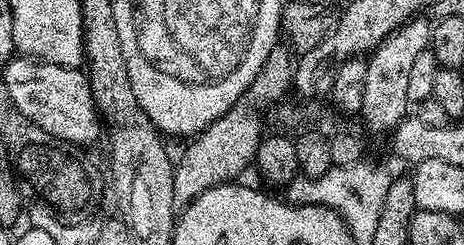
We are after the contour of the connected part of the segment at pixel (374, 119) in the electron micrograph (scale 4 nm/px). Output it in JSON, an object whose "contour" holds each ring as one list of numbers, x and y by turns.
{"contour":[[414,17,405,20,371,52,367,59,367,85,363,85,363,105,360,114,365,115,369,127,392,129,406,118,411,104,407,97,407,72,415,65,419,53,430,50,431,23,428,18]]}

